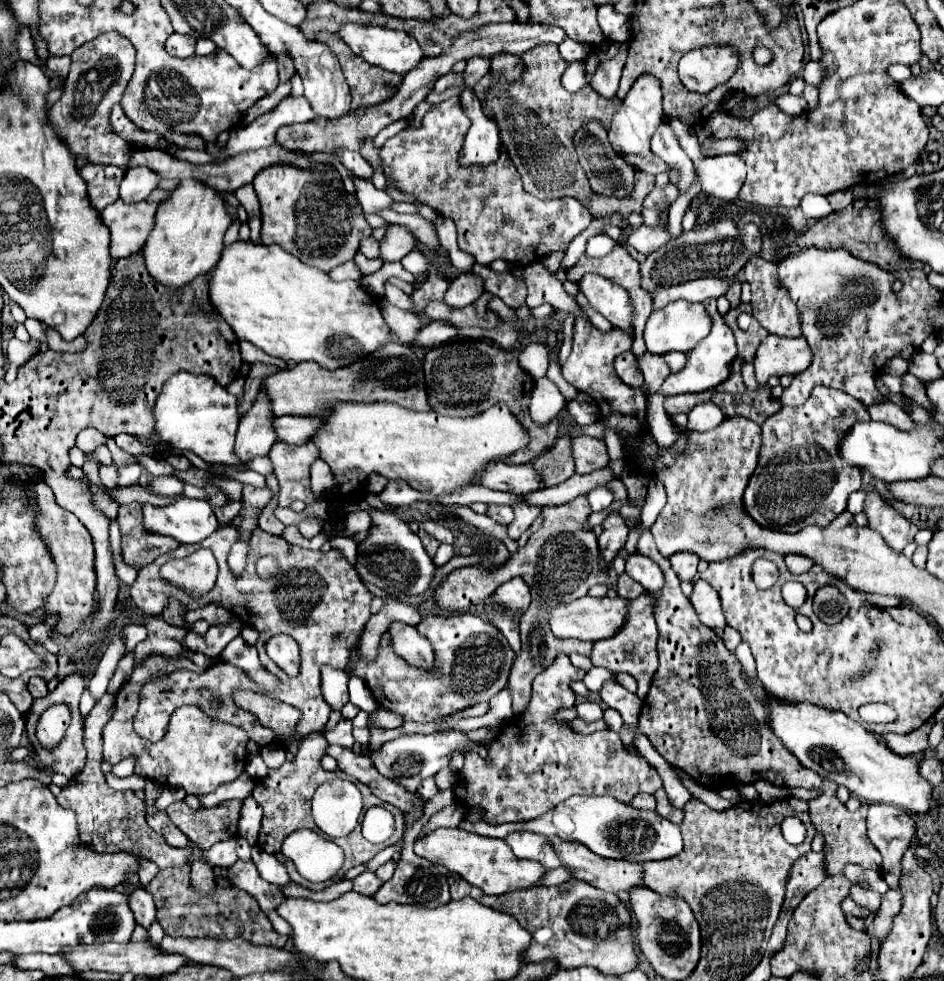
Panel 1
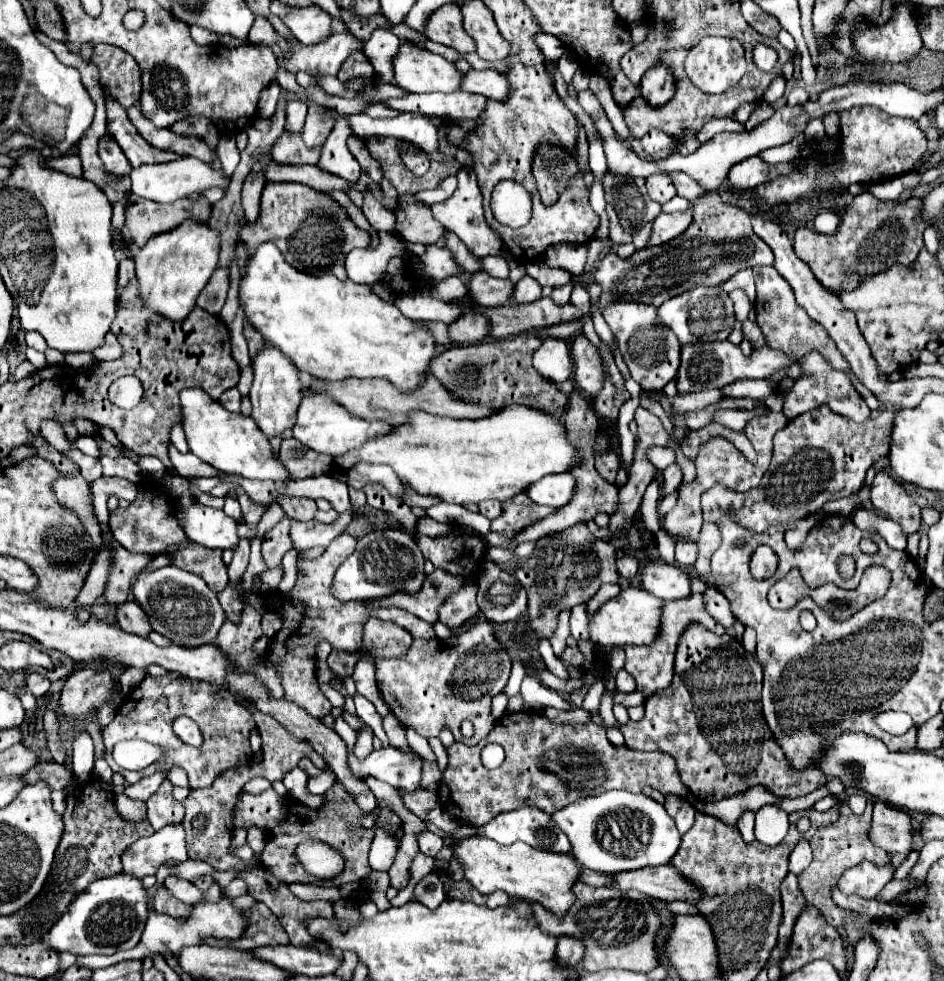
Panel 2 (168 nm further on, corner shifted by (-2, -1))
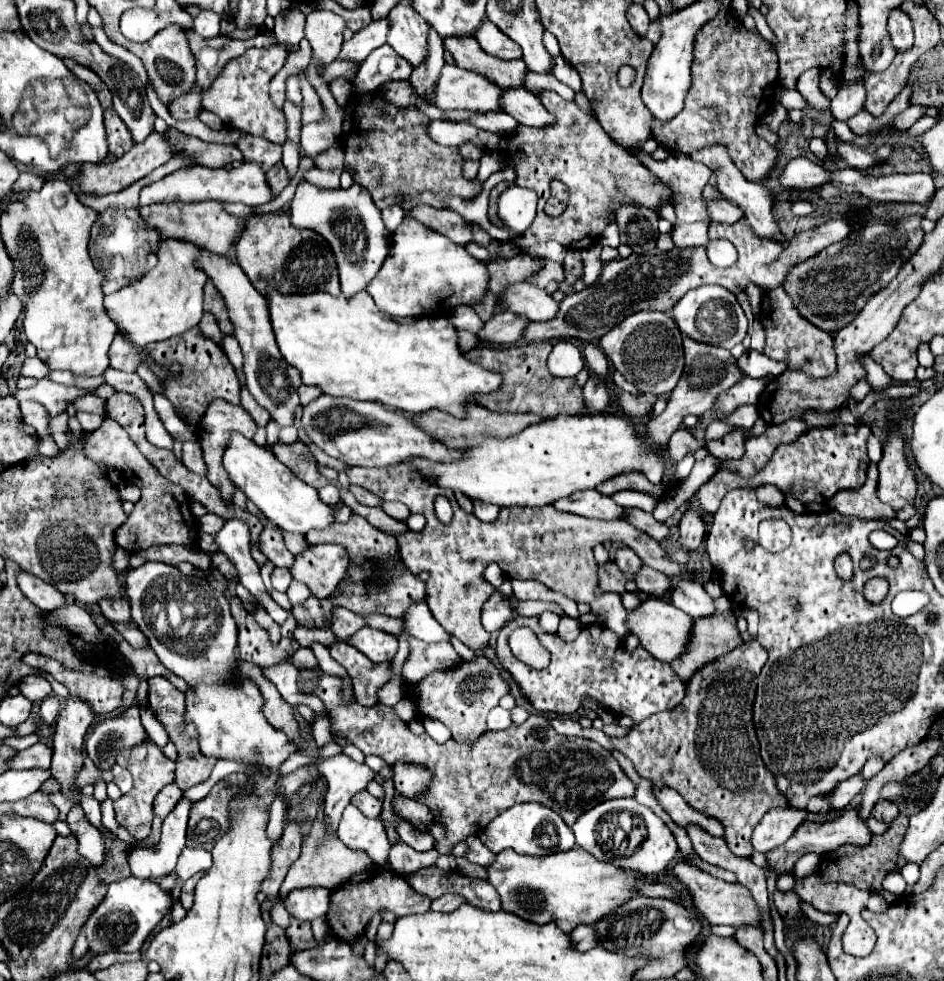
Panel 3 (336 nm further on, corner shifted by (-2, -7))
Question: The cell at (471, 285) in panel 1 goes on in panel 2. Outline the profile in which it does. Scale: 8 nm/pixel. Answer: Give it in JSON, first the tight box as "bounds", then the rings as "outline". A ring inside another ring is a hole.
{"bounds":[469,271,515,307],"outline":[[[485,271],[473,273],[469,283],[471,297],[481,307],[507,305],[509,297],[513,295],[513,289],[515,289],[515,283],[511,283],[509,279],[495,279]]]}

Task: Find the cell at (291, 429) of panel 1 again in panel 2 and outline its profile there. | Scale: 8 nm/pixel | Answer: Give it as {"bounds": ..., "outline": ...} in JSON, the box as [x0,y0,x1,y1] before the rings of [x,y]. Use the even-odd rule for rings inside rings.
{"bounds":[293,393,393,457],"outline":[[[311,393],[311,395],[305,395],[301,401],[299,417],[293,427],[293,437],[317,453],[339,457],[351,449],[359,449],[365,441],[387,435],[391,431],[393,431],[393,425],[387,421],[365,421],[361,417],[355,417],[351,411],[343,409],[343,405],[327,397],[327,393]]]}

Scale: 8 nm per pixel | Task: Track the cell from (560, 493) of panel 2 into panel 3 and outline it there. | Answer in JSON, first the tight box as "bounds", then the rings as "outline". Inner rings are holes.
{"bounds":[553,489,625,519],"outline":[[[597,489],[575,491],[569,497],[557,499],[553,507],[557,511],[567,511],[567,513],[575,513],[581,517],[595,517],[595,519],[617,519],[625,511],[611,497],[601,495]]]}

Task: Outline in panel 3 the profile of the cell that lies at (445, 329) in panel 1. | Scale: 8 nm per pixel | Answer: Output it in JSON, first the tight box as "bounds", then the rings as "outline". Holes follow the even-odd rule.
{"bounds":[477,311,527,345],"outline":[[[497,311],[489,321],[483,323],[477,337],[483,345],[513,345],[521,339],[521,331],[527,323],[527,319],[515,317],[511,311]]]}

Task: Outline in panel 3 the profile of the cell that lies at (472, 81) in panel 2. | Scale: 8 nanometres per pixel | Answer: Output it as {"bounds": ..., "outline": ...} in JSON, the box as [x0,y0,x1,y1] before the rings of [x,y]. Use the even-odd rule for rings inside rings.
{"bounds":[501,87,553,127],"outline":[[[509,87],[501,93],[501,109],[515,117],[519,123],[529,127],[547,127],[553,123],[551,113],[539,103],[539,97],[525,87]]]}

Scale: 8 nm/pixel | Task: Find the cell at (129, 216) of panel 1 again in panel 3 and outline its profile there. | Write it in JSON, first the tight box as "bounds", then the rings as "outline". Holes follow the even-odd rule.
{"bounds":[139,201,243,255],"outline":[[[215,201],[193,203],[193,205],[187,205],[187,207],[175,207],[173,203],[147,205],[147,207],[139,207],[139,213],[141,213],[143,221],[149,227],[153,227],[163,239],[175,237],[175,239],[197,243],[209,255],[225,255],[227,249],[233,245],[233,239],[237,235],[241,235],[241,231],[243,231],[243,225],[241,225],[239,217],[233,217],[233,215],[225,213],[221,203],[215,203]]]}

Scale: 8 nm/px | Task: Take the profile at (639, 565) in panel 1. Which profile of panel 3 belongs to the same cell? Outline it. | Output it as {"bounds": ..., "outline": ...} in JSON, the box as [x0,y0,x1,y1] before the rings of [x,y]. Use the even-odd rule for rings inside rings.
{"bounds":[667,579,713,617],"outline":[[[681,579],[671,591],[667,593],[667,599],[681,611],[685,611],[691,617],[707,617],[713,615],[713,599],[705,593],[703,585],[695,579]]]}

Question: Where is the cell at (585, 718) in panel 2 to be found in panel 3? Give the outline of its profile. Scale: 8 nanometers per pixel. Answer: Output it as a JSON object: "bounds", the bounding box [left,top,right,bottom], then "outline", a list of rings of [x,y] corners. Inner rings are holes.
{"bounds":[549,639,789,857],"outline":[[[755,639],[735,647],[733,651],[725,653],[721,659],[715,659],[693,673],[693,677],[687,681],[687,693],[675,709],[647,717],[645,721],[633,725],[625,737],[607,737],[603,731],[595,727],[583,729],[571,717],[553,717],[549,719],[549,723],[555,731],[559,731],[565,737],[585,737],[585,739],[597,741],[607,751],[613,751],[613,749],[621,751],[633,761],[637,773],[645,779],[651,779],[651,781],[663,779],[693,809],[719,819],[725,825],[723,839],[729,843],[729,849],[739,857],[749,857],[753,851],[751,833],[755,825],[761,821],[761,817],[773,807],[783,807],[783,809],[789,807],[787,797],[777,789],[775,775],[765,767],[759,755],[759,741],[753,727],[753,701],[755,701],[755,689],[757,689],[757,675],[763,669],[765,661],[767,661],[767,651]]]}

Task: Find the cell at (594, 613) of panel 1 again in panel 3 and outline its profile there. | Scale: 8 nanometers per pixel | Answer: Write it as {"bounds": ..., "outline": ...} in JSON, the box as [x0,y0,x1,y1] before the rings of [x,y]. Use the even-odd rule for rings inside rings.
{"bounds":[625,597,693,661],"outline":[[[649,597],[641,601],[639,607],[635,607],[633,611],[627,611],[625,627],[629,633],[639,637],[641,647],[647,649],[655,659],[671,661],[675,659],[675,655],[679,655],[679,651],[683,651],[683,647],[687,647],[687,631],[691,631],[691,623],[693,623],[691,615],[675,609],[665,599]]]}

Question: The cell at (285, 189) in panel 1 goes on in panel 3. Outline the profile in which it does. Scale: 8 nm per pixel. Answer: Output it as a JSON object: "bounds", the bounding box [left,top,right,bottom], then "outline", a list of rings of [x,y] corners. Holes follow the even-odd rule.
{"bounds":[237,211,341,295],"outline":[[[289,211],[261,213],[247,219],[247,231],[243,231],[237,243],[237,263],[249,277],[255,289],[265,291],[267,279],[275,279],[279,291],[327,291],[331,295],[341,295],[337,259],[331,245],[325,243],[323,235],[311,229],[297,229],[291,225]]]}

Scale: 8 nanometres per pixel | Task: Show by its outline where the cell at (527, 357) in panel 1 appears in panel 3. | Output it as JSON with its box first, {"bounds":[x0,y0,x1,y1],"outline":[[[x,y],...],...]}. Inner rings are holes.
{"bounds":[547,341,585,379],"outline":[[[557,341],[549,355],[547,367],[553,377],[563,379],[563,377],[575,377],[585,367],[585,361],[583,361],[581,351],[573,343]]]}

